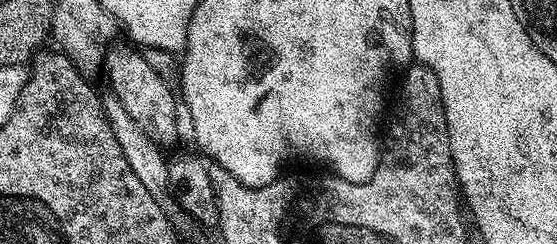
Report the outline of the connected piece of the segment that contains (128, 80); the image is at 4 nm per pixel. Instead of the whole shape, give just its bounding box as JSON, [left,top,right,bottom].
[105,46,181,145]

